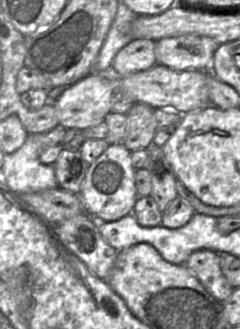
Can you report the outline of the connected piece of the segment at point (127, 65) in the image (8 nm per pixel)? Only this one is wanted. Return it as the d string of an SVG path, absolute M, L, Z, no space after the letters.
M134 39L121 48L111 64L111 73L124 77L131 73L147 70L156 64L155 41Z

